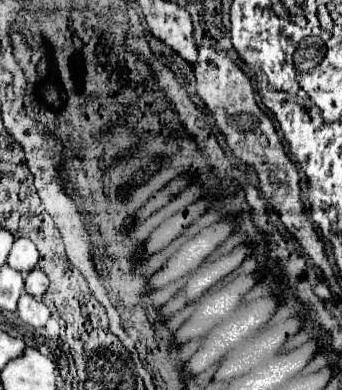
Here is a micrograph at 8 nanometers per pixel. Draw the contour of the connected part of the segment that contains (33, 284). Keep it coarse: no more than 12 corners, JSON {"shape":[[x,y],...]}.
{"shape":[[40,268],[26,274],[24,288],[30,296],[42,298],[48,276]]}

